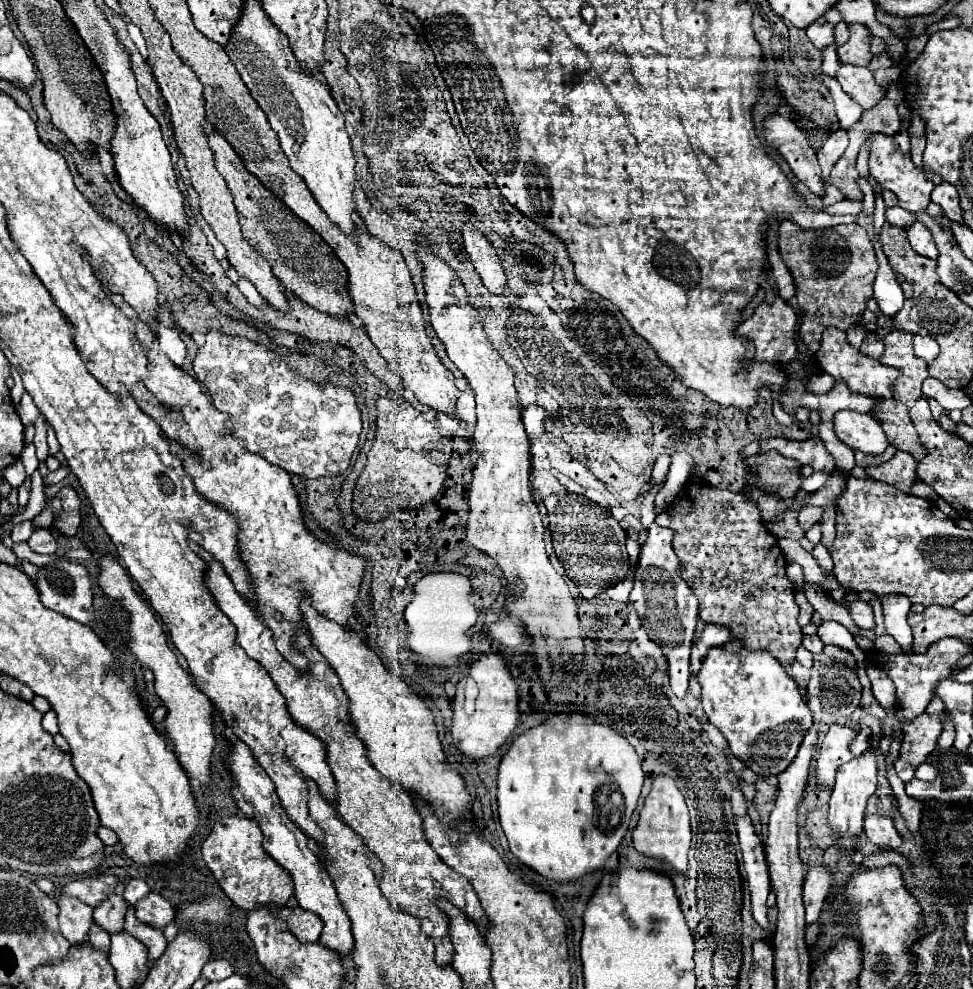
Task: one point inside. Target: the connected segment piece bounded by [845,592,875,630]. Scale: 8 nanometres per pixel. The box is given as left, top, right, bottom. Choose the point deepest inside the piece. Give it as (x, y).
(863, 616)

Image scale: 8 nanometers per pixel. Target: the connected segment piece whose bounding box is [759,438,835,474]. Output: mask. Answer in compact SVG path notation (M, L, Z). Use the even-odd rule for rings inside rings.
M769 438L761 440L761 452L767 450L781 450L783 456L795 458L801 464L809 464L815 472L835 472L835 462L833 456L825 450L821 438L809 438L805 442L795 442L795 440L785 440L785 438Z

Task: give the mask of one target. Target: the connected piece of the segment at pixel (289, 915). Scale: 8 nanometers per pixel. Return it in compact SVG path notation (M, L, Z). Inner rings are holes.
M287 906L273 908L271 912L289 924L291 932L297 936L299 942L307 944L319 940L319 934L323 930L323 920L317 914L307 912L303 908L287 908Z

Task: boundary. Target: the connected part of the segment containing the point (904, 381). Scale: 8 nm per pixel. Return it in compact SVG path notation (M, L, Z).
M887 348L879 360L883 366L893 366L899 370L899 380L891 386L893 398L911 408L921 398L921 384L929 376L927 362L915 356L913 348Z

